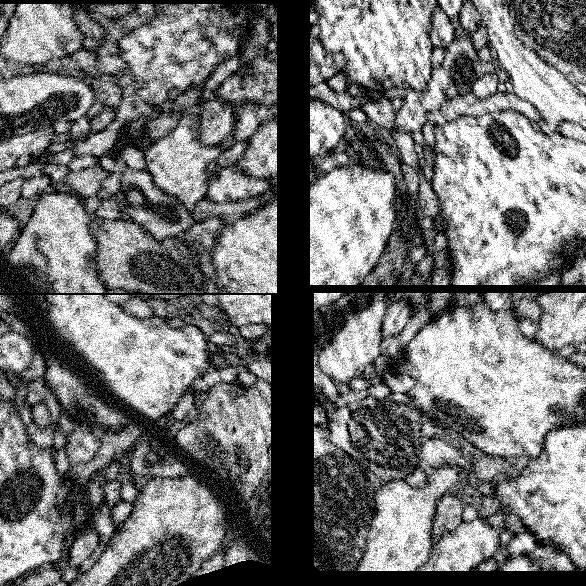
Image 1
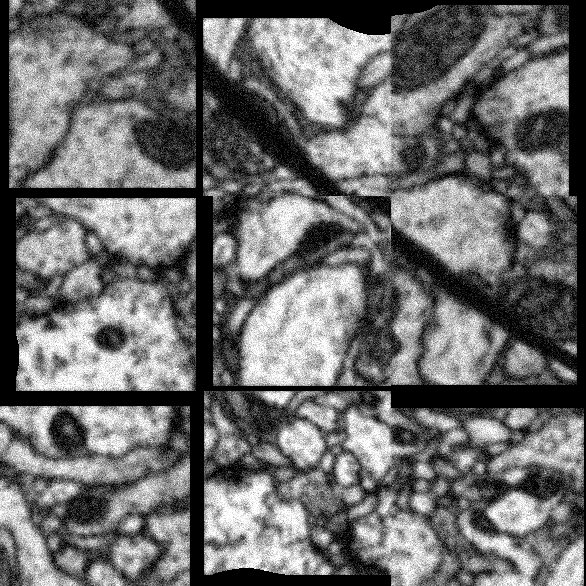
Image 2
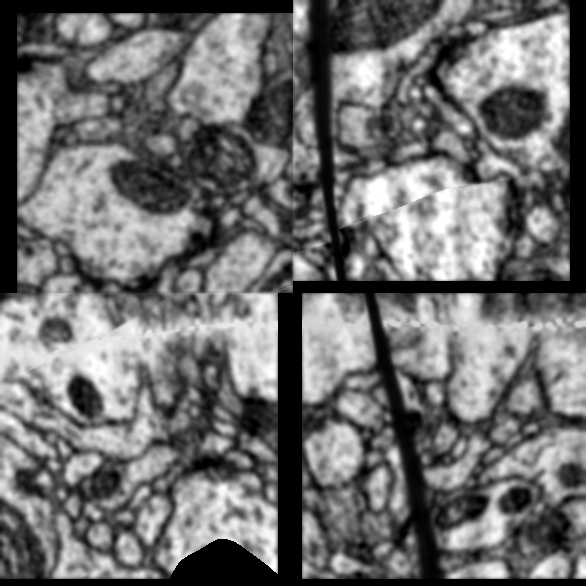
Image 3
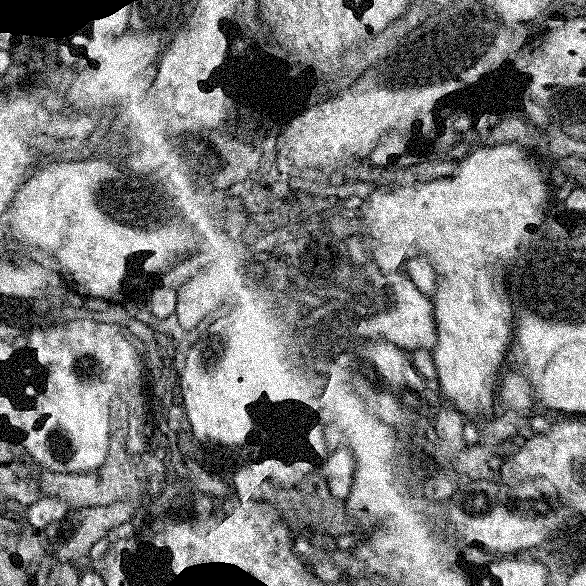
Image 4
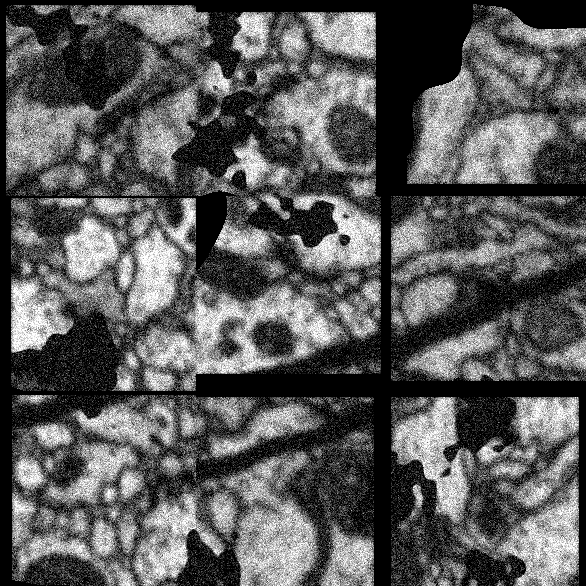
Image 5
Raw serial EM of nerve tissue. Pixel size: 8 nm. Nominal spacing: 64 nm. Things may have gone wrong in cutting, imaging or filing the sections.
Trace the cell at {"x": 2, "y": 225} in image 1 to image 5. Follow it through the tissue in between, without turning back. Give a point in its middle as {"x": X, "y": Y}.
{"x": 294, "y": 45}

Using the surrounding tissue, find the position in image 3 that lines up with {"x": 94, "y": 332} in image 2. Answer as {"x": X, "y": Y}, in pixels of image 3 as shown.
{"x": 35, "y": 322}

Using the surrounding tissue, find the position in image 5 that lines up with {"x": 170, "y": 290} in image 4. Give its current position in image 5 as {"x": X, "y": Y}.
{"x": 395, "y": 283}

